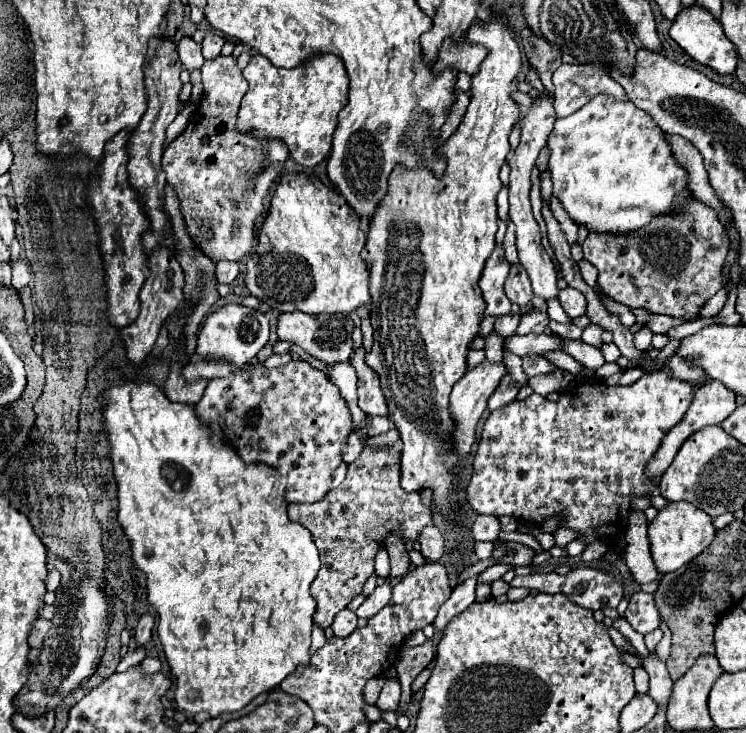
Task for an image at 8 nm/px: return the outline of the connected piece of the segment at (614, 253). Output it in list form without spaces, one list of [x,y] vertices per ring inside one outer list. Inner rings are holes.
[[[695,200],[687,216],[665,216],[665,220],[651,220],[643,232],[627,236],[627,240],[615,240],[615,236],[589,234],[583,242],[585,260],[599,270],[599,286],[619,304],[627,304],[631,310],[645,308],[653,314],[667,314],[681,320],[697,320],[703,304],[723,288],[721,268],[729,250],[729,238],[725,228],[719,224],[713,208]]]

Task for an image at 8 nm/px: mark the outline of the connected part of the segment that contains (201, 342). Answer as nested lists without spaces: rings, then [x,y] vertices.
[[[227,304],[221,310],[217,310],[205,318],[205,324],[203,324],[203,328],[199,332],[199,340],[197,340],[197,354],[199,356],[207,356],[207,354],[223,356],[223,358],[231,360],[235,366],[243,366],[251,358],[255,358],[257,352],[267,342],[269,342],[269,320],[259,310],[245,308],[239,304]]]

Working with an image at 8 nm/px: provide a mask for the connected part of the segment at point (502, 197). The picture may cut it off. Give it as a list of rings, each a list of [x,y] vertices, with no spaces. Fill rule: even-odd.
[[[507,186],[501,188],[501,192],[497,194],[497,208],[499,208],[499,218],[503,222],[509,222],[509,216],[507,216]]]

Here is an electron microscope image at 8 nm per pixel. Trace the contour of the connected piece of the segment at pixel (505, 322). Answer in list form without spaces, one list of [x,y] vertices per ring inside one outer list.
[[[507,312],[507,314],[499,316],[499,318],[495,318],[495,332],[501,334],[503,338],[513,336],[515,328],[519,324],[519,318],[521,318],[521,314],[517,314],[517,312]]]

